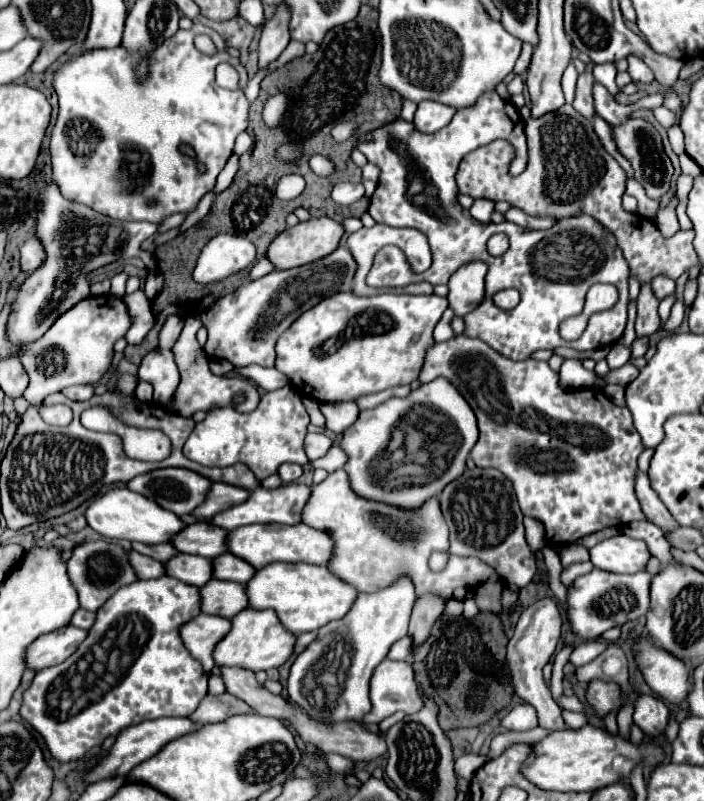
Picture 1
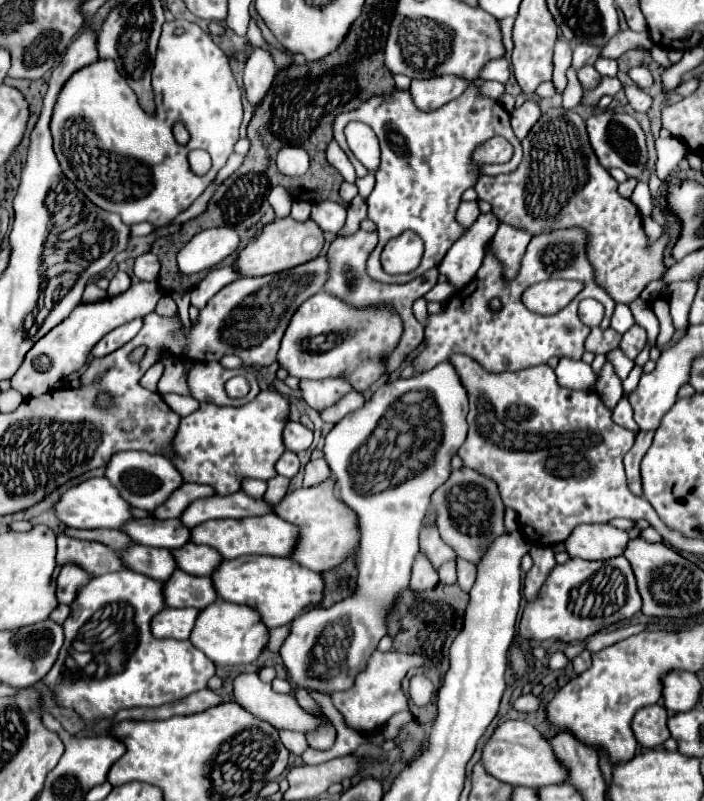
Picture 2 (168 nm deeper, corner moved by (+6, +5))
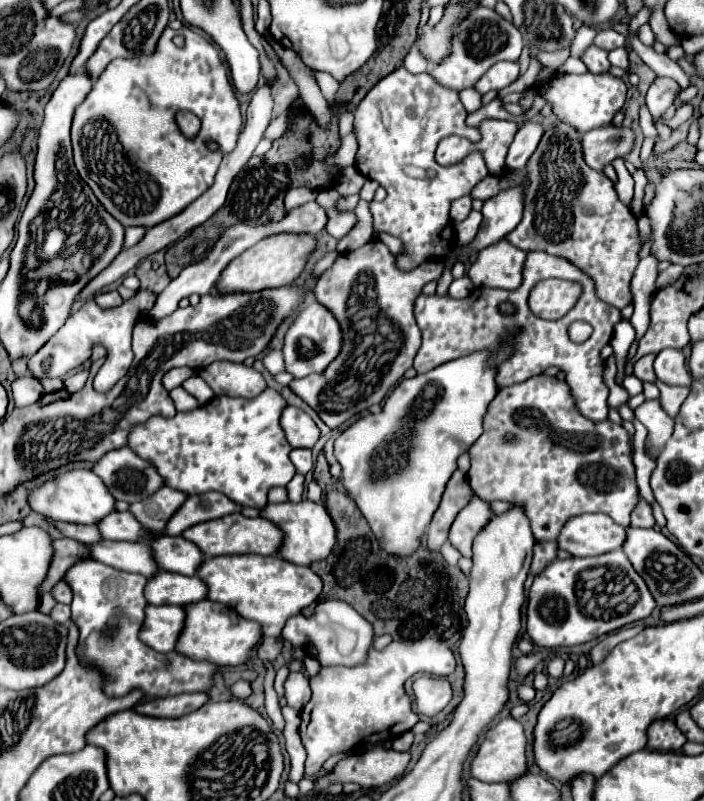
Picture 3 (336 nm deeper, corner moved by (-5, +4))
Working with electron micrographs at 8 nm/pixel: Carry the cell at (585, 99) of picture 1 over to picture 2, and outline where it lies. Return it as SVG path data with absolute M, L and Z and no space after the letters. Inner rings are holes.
M583 43L575 45L573 47L573 67L581 69L583 65L593 65L599 53L601 53L601 47L597 45L583 45Z

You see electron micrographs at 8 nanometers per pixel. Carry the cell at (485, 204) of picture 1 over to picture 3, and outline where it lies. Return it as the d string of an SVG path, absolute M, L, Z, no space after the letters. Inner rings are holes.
M472 210L466 220L458 222L458 224L456 224L456 238L458 238L458 244L468 244L468 242L472 242L474 236L476 236L476 232L478 232L480 222L482 222L482 214L476 212L476 210Z

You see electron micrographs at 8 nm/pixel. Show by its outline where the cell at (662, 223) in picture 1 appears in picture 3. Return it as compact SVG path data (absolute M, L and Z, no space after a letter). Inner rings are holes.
M646 108L640 112L640 128L642 128L646 138L654 138L654 140L658 138L658 132L656 132L656 128L652 124L652 116L650 116L650 112Z

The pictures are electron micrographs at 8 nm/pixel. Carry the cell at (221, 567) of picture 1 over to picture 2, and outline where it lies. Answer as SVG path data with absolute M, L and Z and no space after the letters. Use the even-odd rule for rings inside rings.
M185 543L181 549L171 549L171 555L175 557L179 569L189 575L209 575L211 569L215 569L215 565L223 561L215 553L215 549L195 543Z

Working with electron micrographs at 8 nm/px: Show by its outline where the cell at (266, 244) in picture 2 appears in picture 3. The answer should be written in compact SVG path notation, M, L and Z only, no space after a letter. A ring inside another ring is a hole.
M272 234L234 258L218 280L220 292L256 292L264 288L278 288L292 284L306 268L308 256L316 250L316 238L312 234Z

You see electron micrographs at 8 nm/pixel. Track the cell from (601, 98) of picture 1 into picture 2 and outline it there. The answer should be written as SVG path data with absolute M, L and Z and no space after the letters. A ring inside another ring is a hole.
M587 65L587 67L581 67L581 69L579 69L577 77L579 77L581 85L591 87L591 85L597 85L597 83L599 83L599 77L601 77L601 75L597 73L597 69L595 69L593 65Z

